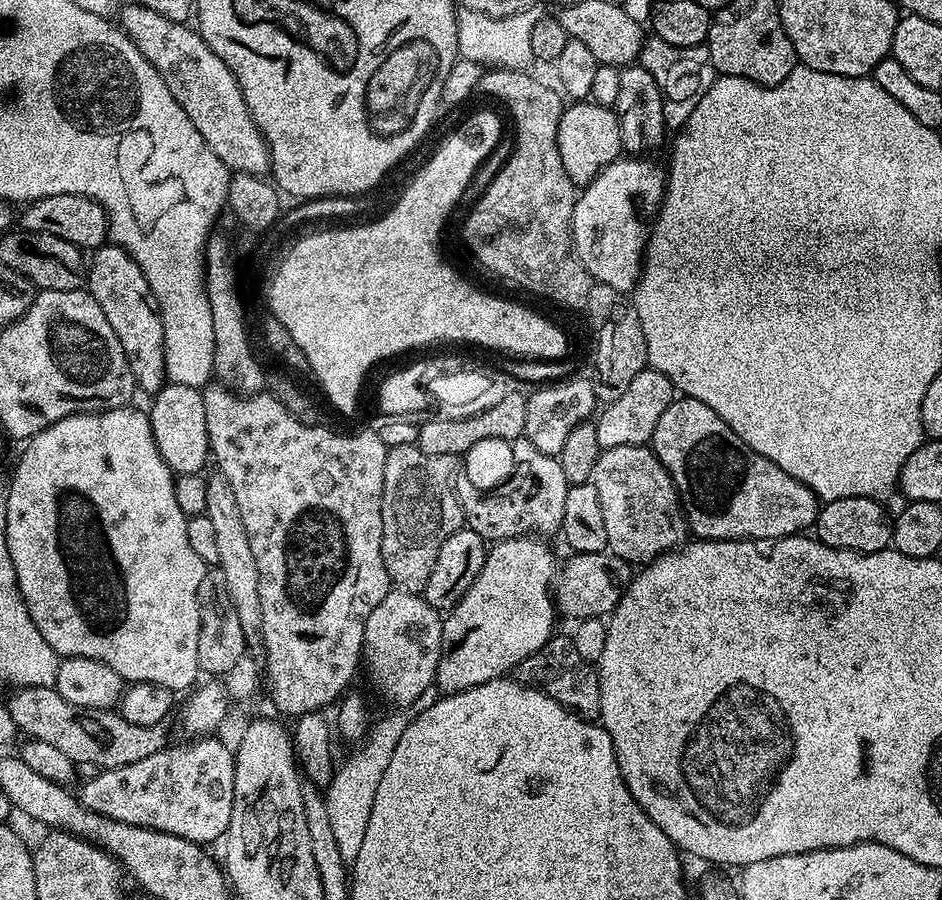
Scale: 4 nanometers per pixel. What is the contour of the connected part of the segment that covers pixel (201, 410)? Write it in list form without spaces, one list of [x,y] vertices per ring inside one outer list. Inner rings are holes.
[[[165,383],[159,392],[151,397],[152,412],[147,413],[154,434],[154,442],[166,462],[166,466],[177,477],[201,475],[210,464],[208,431],[206,430],[206,406],[204,393],[194,386]]]

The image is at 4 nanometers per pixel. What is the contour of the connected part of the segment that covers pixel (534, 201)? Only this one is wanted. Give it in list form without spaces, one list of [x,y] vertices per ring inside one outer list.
[[[493,67],[480,77],[479,91],[501,100],[508,107],[516,132],[514,131],[512,153],[506,166],[498,170],[486,194],[482,194],[482,198],[478,198],[478,202],[467,209],[464,240],[468,243],[469,250],[476,255],[477,262],[482,267],[489,268],[494,275],[501,276],[536,296],[545,296],[564,308],[583,309],[588,303],[594,281],[576,259],[572,247],[572,215],[578,188],[570,182],[570,174],[566,174],[566,166],[562,166],[562,154],[558,154],[558,122],[566,104],[561,93],[551,83],[543,84],[530,73],[528,70]]]

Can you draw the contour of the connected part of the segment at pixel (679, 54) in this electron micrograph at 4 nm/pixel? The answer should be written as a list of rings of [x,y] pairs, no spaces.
[[[651,37],[641,48],[638,62],[650,71],[658,83],[663,98],[664,122],[672,130],[683,127],[718,75],[709,56],[708,47],[704,44],[698,47],[676,47]]]

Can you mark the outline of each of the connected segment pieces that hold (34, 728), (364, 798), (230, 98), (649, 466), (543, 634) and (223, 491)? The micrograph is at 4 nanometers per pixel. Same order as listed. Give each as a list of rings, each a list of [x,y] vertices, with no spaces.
[[[55,687],[18,688],[11,694],[13,696],[7,697],[6,703],[17,729],[25,737],[50,742],[50,746],[62,750],[62,754],[78,766],[93,764],[96,770],[130,766],[134,762],[142,762],[142,758],[150,758],[150,754],[157,754],[170,744],[167,723],[138,726],[134,722],[126,722],[126,718],[116,710],[83,709],[64,701]]]
[[[426,691],[412,703],[411,707],[397,707],[389,716],[382,717],[377,724],[375,721],[369,727],[368,735],[357,747],[361,748],[345,764],[341,763],[337,767],[326,790],[327,820],[344,861],[351,862],[358,858],[366,835],[366,825],[370,823],[370,810],[374,810],[374,794],[378,794],[382,774],[386,774],[386,766],[390,766],[390,758],[394,755],[406,726],[410,726],[410,722],[418,712],[427,710],[437,699],[435,691]]]
[[[132,2],[132,4],[128,4],[119,9],[118,12],[118,24],[122,29],[125,36],[130,37],[134,42],[134,46],[137,48],[140,53],[147,58],[150,62],[150,66],[154,66],[156,70],[159,72],[159,76],[162,78],[164,82],[166,82],[167,89],[170,90],[170,94],[173,94],[175,101],[178,102],[180,106],[182,106],[182,110],[184,110],[187,114],[187,117],[194,123],[194,128],[198,130],[199,134],[202,135],[203,140],[206,142],[208,146],[212,150],[214,150],[214,154],[218,155],[218,158],[224,165],[226,165],[231,171],[235,173],[250,173],[252,176],[264,176],[269,173],[271,169],[271,156],[269,154],[268,141],[265,139],[264,135],[261,134],[259,130],[257,130],[257,124],[253,120],[253,116],[249,114],[249,107],[246,106],[244,95],[241,92],[241,87],[238,86],[237,79],[234,78],[234,74],[229,67],[226,66],[224,62],[208,46],[206,46],[206,42],[203,38],[201,38],[199,31],[196,31],[193,27],[192,29],[188,28],[188,24],[179,20],[172,20],[168,18],[163,18],[160,14],[154,14],[154,10],[146,10],[146,6],[142,6],[138,2]]]
[[[635,444],[603,449],[590,482],[598,490],[611,555],[640,566],[685,543],[686,517],[680,507],[680,493],[651,447]]]
[[[519,536],[513,540],[501,540],[487,549],[484,565],[474,578],[470,590],[443,617],[441,630],[441,654],[435,678],[435,687],[441,693],[451,694],[482,686],[491,680],[507,677],[527,656],[539,652],[544,643],[554,635],[552,628],[558,621],[554,603],[553,584],[558,575],[558,560],[544,544],[532,536]]]
[[[218,472],[207,477],[206,511],[217,533],[217,547],[219,556],[219,571],[226,580],[226,588],[230,600],[234,603],[238,613],[238,620],[242,626],[245,639],[256,640],[260,637],[262,626],[261,598],[258,593],[258,568],[251,553],[249,538],[246,537],[245,527],[242,526],[241,515],[238,514],[234,492],[224,476]]]

